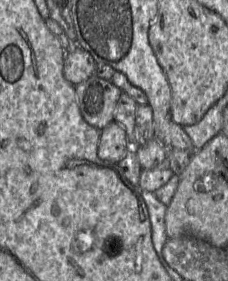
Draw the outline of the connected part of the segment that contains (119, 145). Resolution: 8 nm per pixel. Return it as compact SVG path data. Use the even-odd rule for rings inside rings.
M116 121L100 131L97 154L101 160L118 163L130 148L124 128Z

